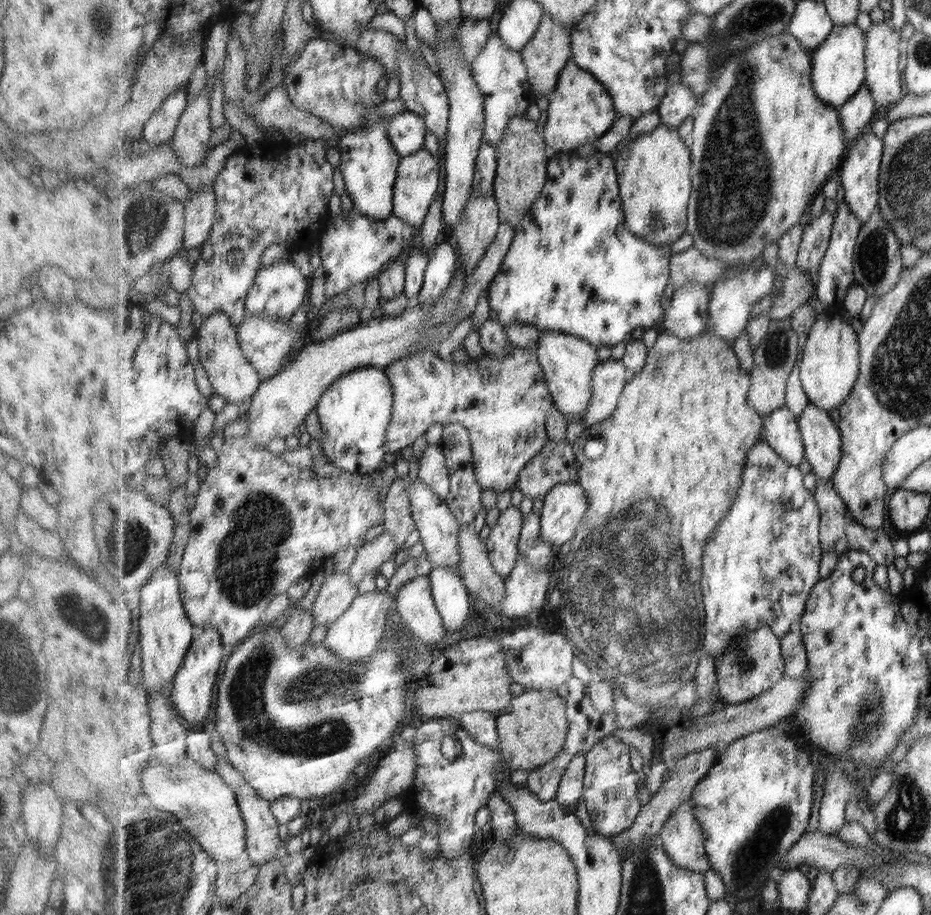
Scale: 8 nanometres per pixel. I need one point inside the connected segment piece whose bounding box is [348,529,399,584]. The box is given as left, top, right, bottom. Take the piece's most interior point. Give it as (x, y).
(380, 547)

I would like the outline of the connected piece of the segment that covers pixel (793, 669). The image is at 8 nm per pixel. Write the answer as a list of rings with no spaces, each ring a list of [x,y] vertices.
[[[799,625],[782,639],[782,653],[785,659],[785,677],[803,677],[808,669],[808,656]]]

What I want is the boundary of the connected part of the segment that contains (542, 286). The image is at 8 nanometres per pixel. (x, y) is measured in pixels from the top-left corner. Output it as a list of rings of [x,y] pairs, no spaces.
[[[595,151],[594,155],[588,158],[581,158],[575,152],[561,152],[550,157],[548,162],[548,179],[544,186],[544,192],[531,211],[524,216],[517,226],[515,233],[514,244],[509,249],[504,260],[503,268],[497,277],[490,284],[488,292],[488,303],[490,304],[490,318],[500,322],[503,327],[510,326],[516,322],[523,324],[532,324],[539,330],[552,330],[553,332],[564,332],[578,336],[583,340],[593,343],[596,347],[614,346],[621,344],[630,339],[630,334],[633,330],[641,328],[643,330],[655,328],[658,321],[664,318],[666,310],[663,309],[663,296],[665,290],[671,281],[670,258],[671,247],[655,246],[644,238],[637,236],[632,229],[626,224],[624,216],[624,204],[620,196],[619,173],[616,171],[616,161],[613,160],[610,153]]]

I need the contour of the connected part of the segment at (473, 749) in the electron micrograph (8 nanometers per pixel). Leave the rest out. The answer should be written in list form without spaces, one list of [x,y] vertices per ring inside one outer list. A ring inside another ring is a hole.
[[[525,690],[522,695],[512,700],[512,706],[497,717],[500,748],[487,748],[477,742],[463,727],[459,720],[428,720],[420,725],[413,737],[414,748],[418,760],[418,767],[414,784],[410,787],[415,794],[413,804],[407,811],[420,810],[430,814],[438,824],[439,850],[442,856],[451,860],[472,850],[475,831],[479,830],[475,824],[477,812],[487,804],[490,794],[496,792],[496,774],[499,771],[512,772],[515,770],[533,771],[551,762],[565,746],[568,739],[569,719],[566,698],[559,696],[555,690]],[[447,736],[455,736],[462,745],[462,753],[453,760],[445,758],[441,746]]]

